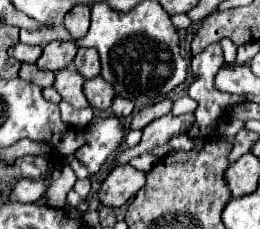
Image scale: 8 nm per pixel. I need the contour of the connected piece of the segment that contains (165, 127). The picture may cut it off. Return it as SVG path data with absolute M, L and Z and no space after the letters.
M187 113L187 115L165 115L165 117L159 117L155 121L151 121L145 129L143 129L143 139L137 147L129 147L127 151L119 151L117 153L117 161L115 165L119 163L129 163L131 157L137 157L137 155L143 155L145 151L149 151L151 147L155 145L163 145L173 133L185 133L191 129L191 125L195 123L195 117L193 113Z

